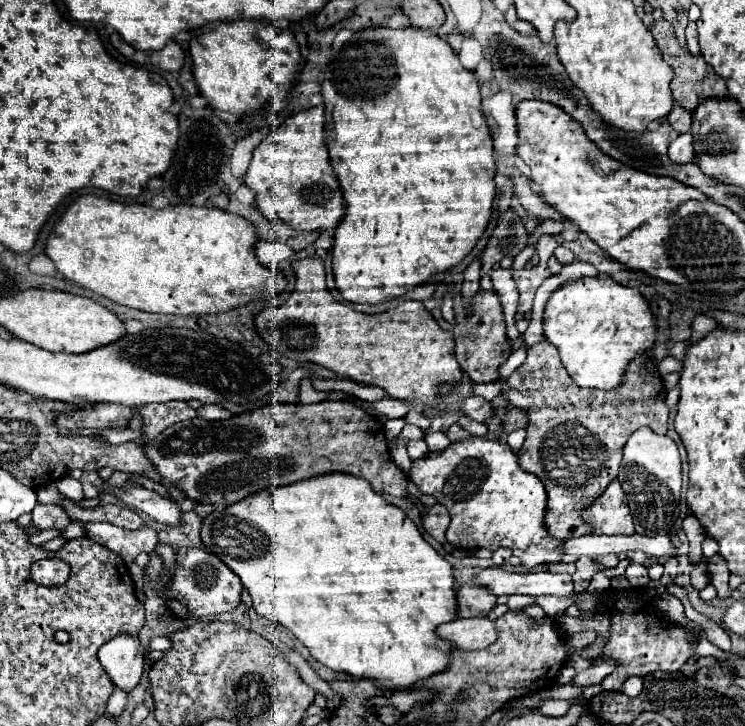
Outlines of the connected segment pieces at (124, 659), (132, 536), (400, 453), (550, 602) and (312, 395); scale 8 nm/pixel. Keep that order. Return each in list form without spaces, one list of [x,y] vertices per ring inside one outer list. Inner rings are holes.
[[[121,634],[99,648],[99,662],[115,686],[131,690],[141,680],[147,648],[139,636]]]
[[[87,522],[85,528],[91,540],[113,550],[117,556],[121,556],[121,560],[125,560],[127,566],[131,566],[141,552],[153,554],[159,544],[157,532],[151,526],[139,530],[125,530],[107,522]]]
[[[405,442],[403,444],[399,444],[397,446],[397,450],[393,450],[391,452],[391,456],[393,456],[393,460],[395,460],[395,464],[409,476],[409,470],[411,470],[411,458],[407,456],[407,448],[405,448]]]
[[[573,594],[571,598],[553,598],[553,596],[537,596],[535,598],[535,606],[541,606],[547,612],[547,618],[561,618],[561,614],[565,612],[567,606],[577,604],[577,594]]]
[[[303,378],[301,380],[301,392],[299,392],[299,402],[304,405],[315,404],[315,402],[321,402],[327,398],[327,392],[317,392],[313,386],[311,386],[311,380],[309,378]]]

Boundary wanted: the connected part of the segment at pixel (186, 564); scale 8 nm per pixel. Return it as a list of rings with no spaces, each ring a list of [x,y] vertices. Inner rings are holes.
[[[183,548],[183,552],[177,552],[177,568],[173,572],[173,580],[171,580],[171,588],[161,590],[155,584],[157,574],[163,568],[163,560],[159,556],[151,556],[147,568],[145,568],[145,576],[151,584],[151,588],[165,600],[167,610],[171,610],[177,618],[201,618],[205,614],[221,614],[221,612],[229,612],[233,610],[239,602],[241,602],[241,580],[213,554],[199,550],[199,548]]]

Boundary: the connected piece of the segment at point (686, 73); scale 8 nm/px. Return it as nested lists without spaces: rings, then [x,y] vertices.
[[[689,58],[689,62],[695,64],[695,70],[691,70],[691,66],[681,66],[681,60],[677,60],[675,78],[671,80],[671,90],[679,106],[693,112],[693,108],[705,98],[727,96],[725,80],[715,74],[707,62],[693,58]]]

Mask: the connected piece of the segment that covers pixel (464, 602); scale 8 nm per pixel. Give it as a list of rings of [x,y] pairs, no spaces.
[[[459,588],[457,604],[459,604],[461,618],[475,618],[475,616],[487,616],[487,612],[497,602],[495,602],[493,594],[481,590],[481,588]]]

